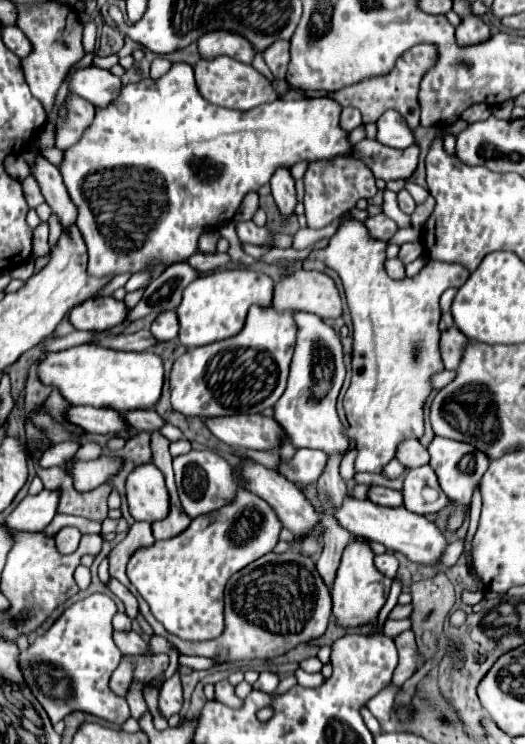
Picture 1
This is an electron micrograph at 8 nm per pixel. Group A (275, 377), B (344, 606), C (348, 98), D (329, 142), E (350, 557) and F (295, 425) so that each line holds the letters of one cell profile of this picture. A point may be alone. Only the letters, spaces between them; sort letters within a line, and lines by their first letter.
A
B E
C
D
F

